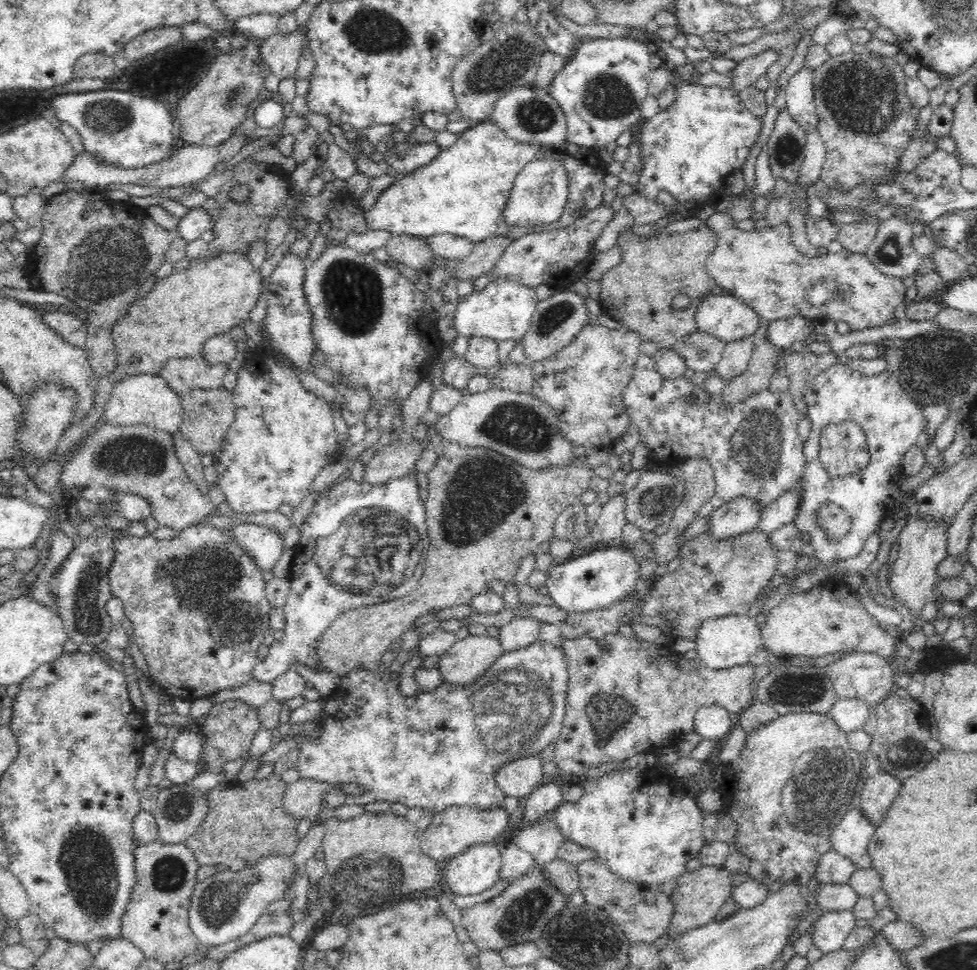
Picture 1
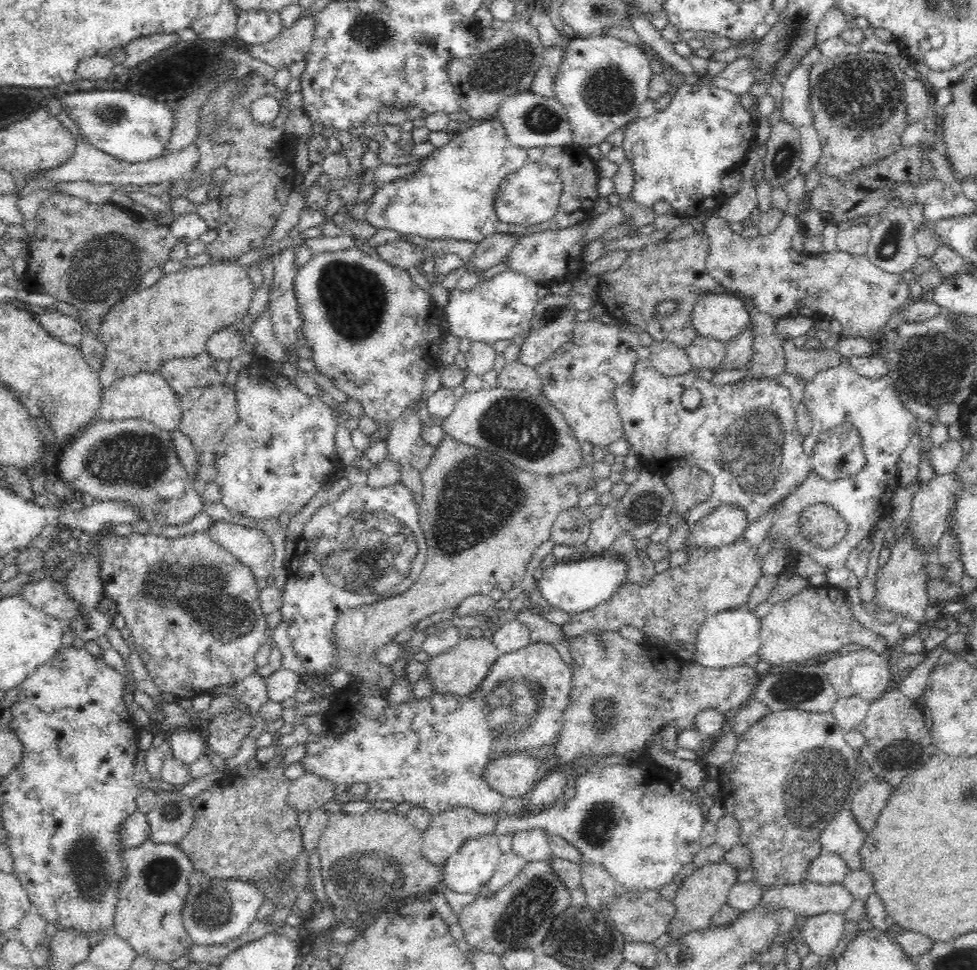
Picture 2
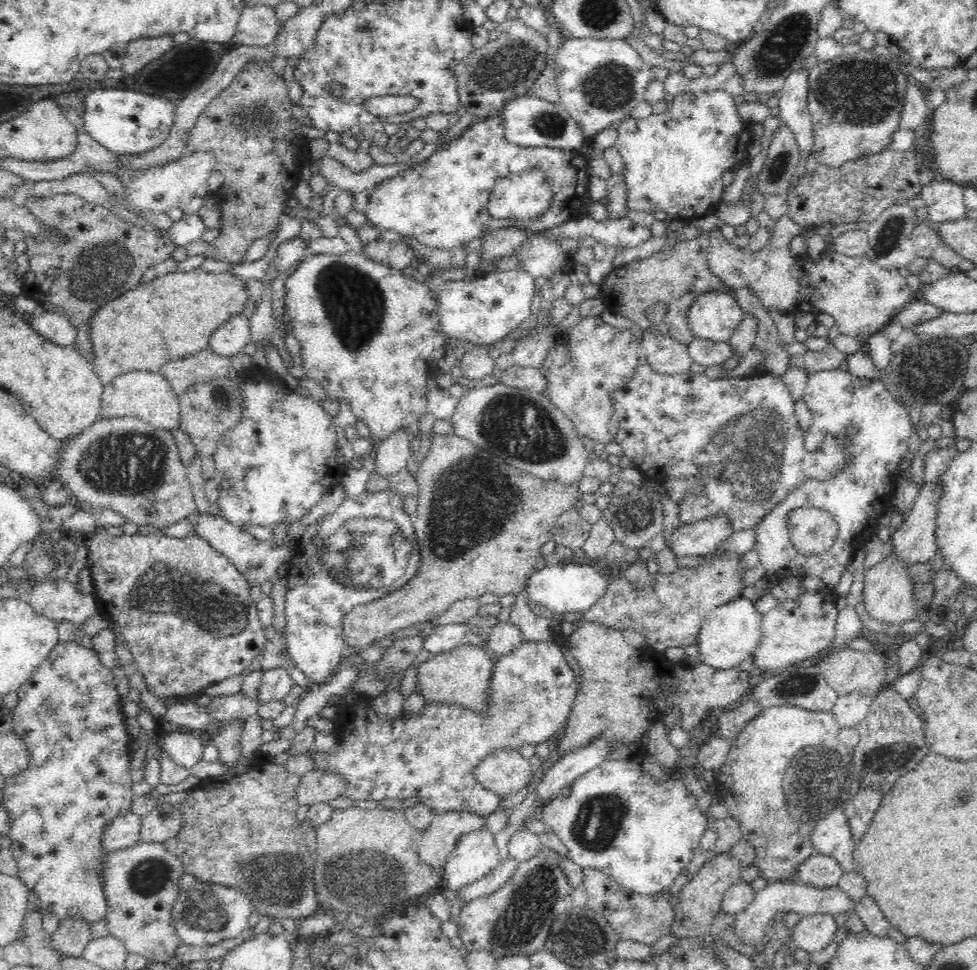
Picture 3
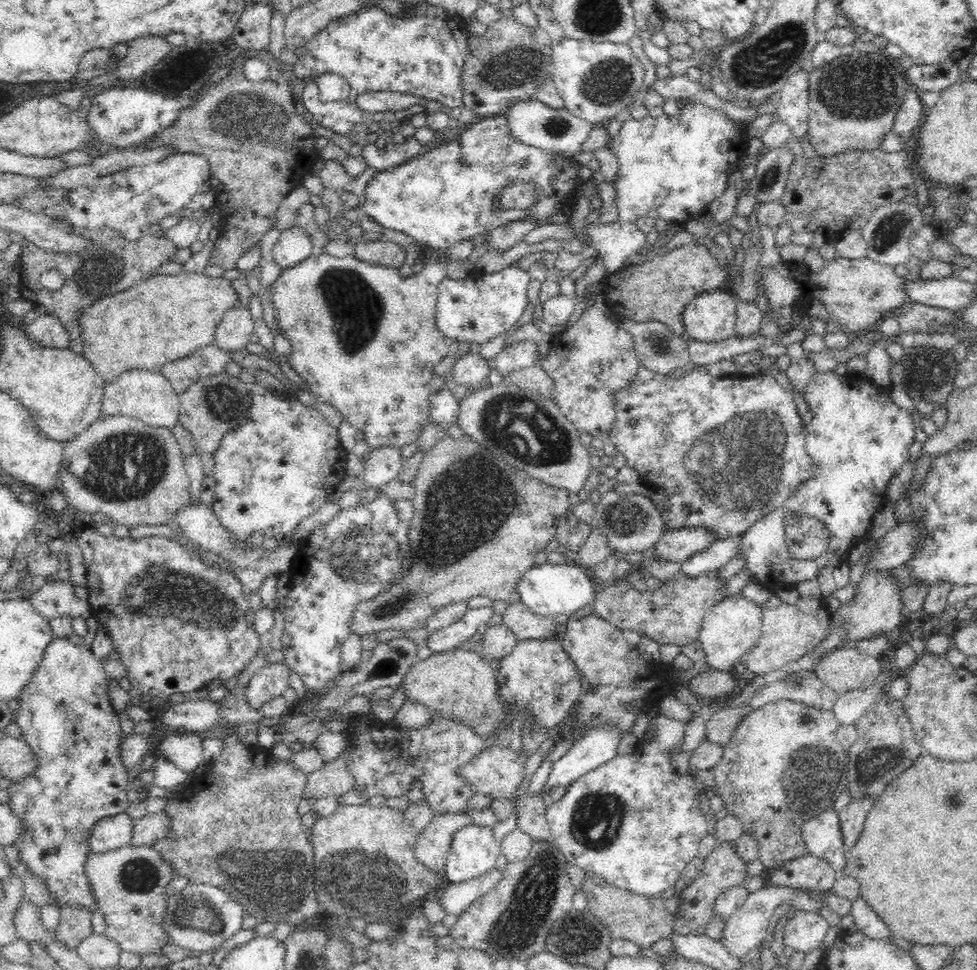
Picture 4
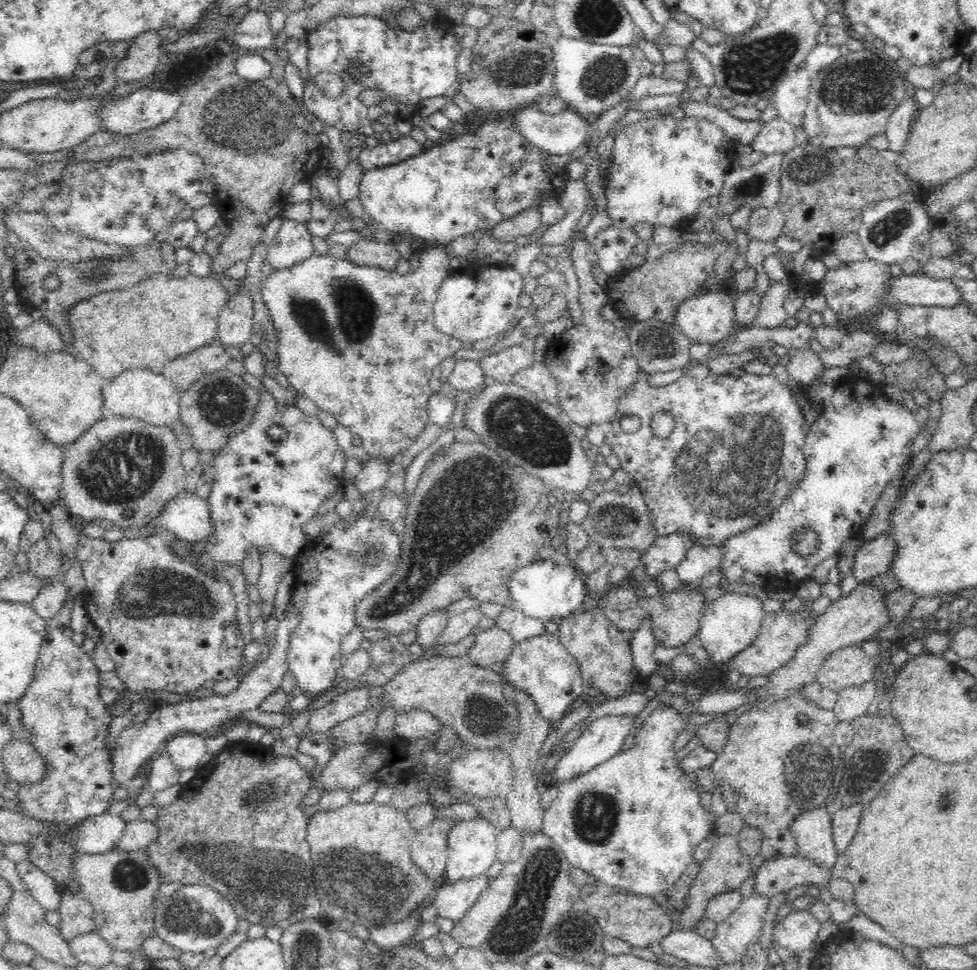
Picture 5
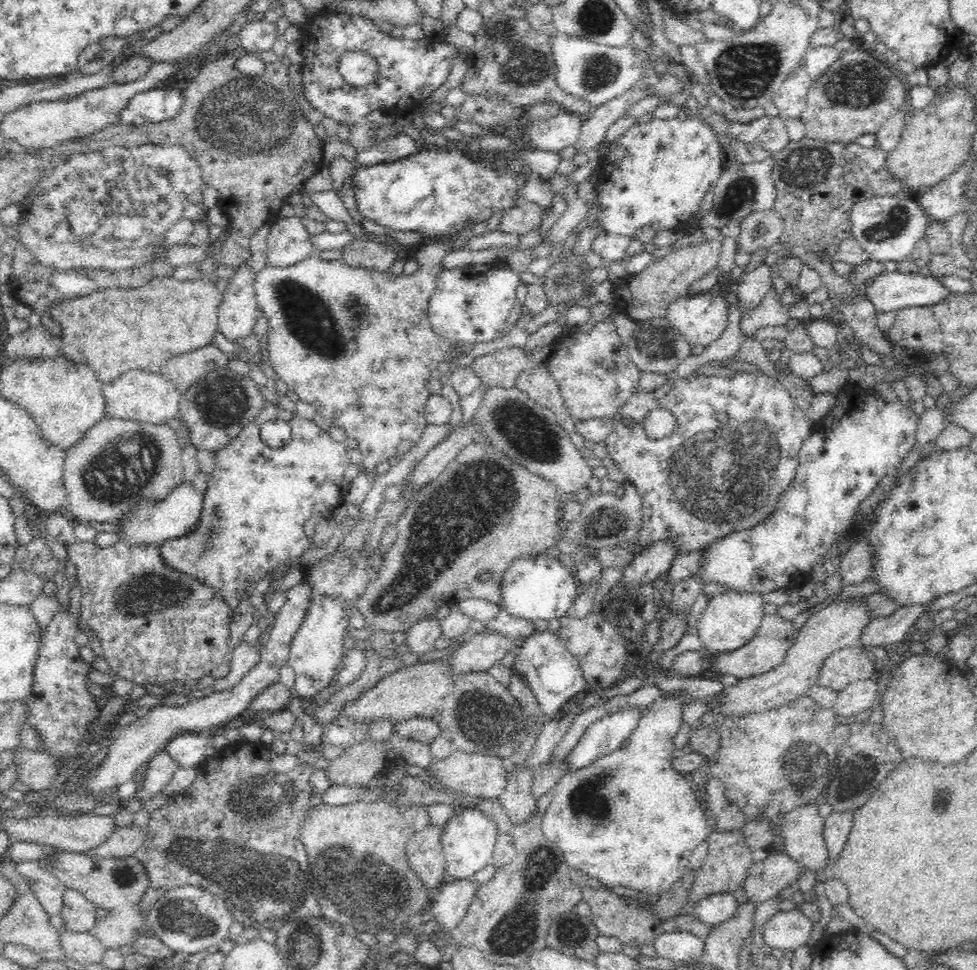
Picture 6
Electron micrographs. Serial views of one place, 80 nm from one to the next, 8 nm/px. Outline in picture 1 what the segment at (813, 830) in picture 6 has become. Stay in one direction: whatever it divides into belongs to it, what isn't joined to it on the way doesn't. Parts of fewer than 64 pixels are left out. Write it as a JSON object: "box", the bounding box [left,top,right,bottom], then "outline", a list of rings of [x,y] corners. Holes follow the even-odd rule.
{"box":[830,807,876,868],"outline":[[[859,807],[847,810],[838,826],[830,833],[831,847],[850,859],[856,868],[868,868],[872,859],[867,848],[876,827],[862,814]]]}

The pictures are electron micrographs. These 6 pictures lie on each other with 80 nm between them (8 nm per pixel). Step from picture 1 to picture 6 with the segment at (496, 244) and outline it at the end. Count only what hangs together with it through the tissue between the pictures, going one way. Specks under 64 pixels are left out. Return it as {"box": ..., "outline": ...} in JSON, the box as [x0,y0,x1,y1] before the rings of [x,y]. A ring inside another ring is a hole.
{"box":[498,202,545,235],"outline":[[[536,202],[510,207],[503,212],[498,230],[517,235],[526,235],[536,231],[542,225],[545,216],[542,206]]]}

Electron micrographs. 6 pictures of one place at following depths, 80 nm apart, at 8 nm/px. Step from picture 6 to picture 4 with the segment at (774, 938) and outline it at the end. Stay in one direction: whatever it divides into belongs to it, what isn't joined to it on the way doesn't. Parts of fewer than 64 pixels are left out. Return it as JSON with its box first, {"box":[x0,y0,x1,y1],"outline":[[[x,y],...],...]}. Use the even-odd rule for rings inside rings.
{"box":[784,912,829,952],"outline":[[[791,912],[784,926],[784,945],[789,951],[812,952],[820,948],[829,927],[815,912]]]}

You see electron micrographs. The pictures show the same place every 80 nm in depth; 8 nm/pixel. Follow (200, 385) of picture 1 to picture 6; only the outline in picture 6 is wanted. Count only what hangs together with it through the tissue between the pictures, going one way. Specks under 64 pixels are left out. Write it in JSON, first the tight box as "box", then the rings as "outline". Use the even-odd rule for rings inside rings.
{"box":[160,344,228,394],"outline":[[[215,344],[194,349],[188,354],[170,358],[160,374],[170,378],[180,394],[184,394],[206,372],[228,364],[227,353],[218,349]]]}

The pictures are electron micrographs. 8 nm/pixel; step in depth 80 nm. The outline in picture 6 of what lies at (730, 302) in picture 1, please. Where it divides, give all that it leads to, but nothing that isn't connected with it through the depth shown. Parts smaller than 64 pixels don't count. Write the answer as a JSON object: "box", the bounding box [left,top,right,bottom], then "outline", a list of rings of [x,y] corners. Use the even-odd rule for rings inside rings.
{"box":[667,290,730,346],"outline":[[[717,290],[673,300],[667,319],[693,346],[708,346],[726,330],[730,304]]]}

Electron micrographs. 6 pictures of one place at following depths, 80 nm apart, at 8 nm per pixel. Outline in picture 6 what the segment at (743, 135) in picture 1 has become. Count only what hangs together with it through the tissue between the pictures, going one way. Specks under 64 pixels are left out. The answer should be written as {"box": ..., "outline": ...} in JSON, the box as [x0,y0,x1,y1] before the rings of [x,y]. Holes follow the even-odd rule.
{"box":[595,116,725,239],"outline":[[[694,116],[685,120],[678,117],[659,119],[632,125],[617,141],[609,146],[608,155],[596,164],[598,170],[595,180],[598,182],[598,202],[601,211],[596,218],[605,233],[626,236],[633,239],[642,226],[652,226],[658,232],[674,229],[680,222],[692,222],[704,194],[715,186],[725,169],[721,153],[721,144],[715,136],[712,126]]]}

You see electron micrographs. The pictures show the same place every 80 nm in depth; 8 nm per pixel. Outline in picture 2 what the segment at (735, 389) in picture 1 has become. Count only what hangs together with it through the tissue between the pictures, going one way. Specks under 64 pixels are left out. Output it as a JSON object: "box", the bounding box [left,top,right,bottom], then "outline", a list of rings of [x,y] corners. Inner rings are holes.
{"box":[742,299,786,381],"outline":[[[750,299],[742,300],[751,316],[751,325],[754,329],[753,355],[749,368],[742,381],[756,379],[777,379],[786,371],[786,357],[783,341],[776,333],[776,320],[754,307]]]}

